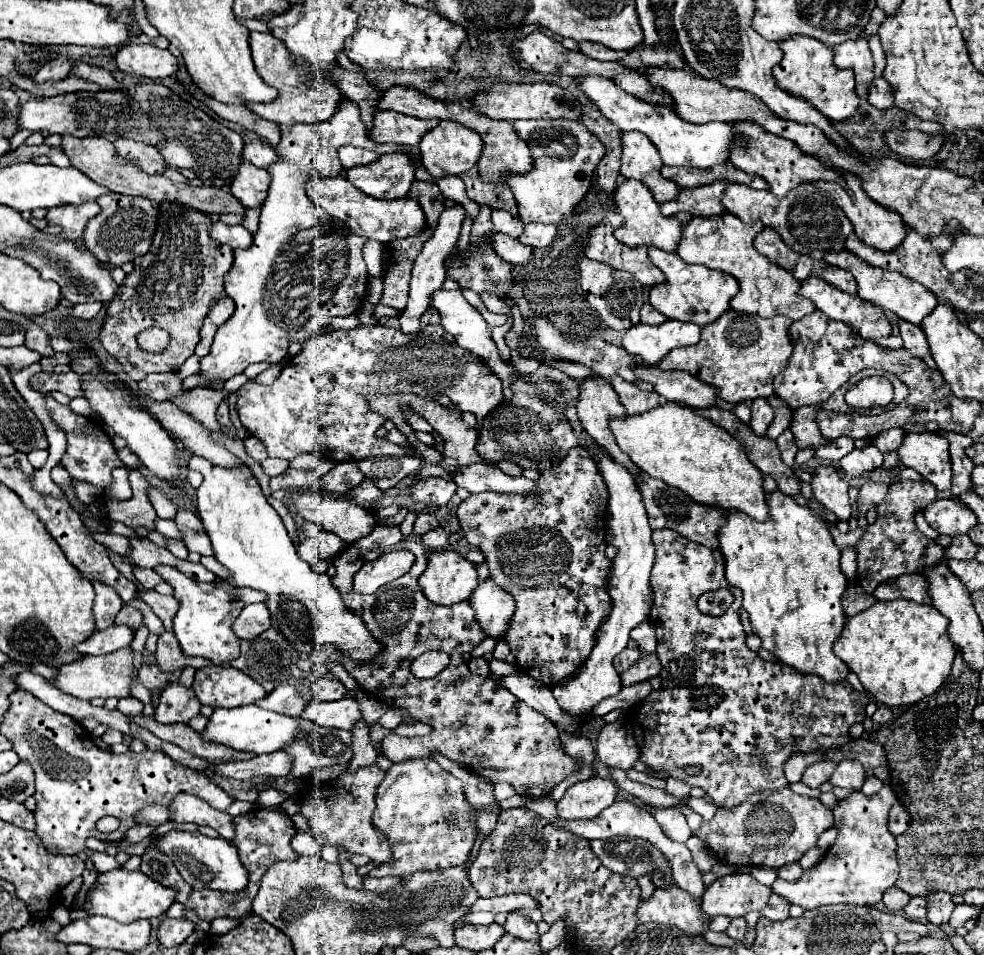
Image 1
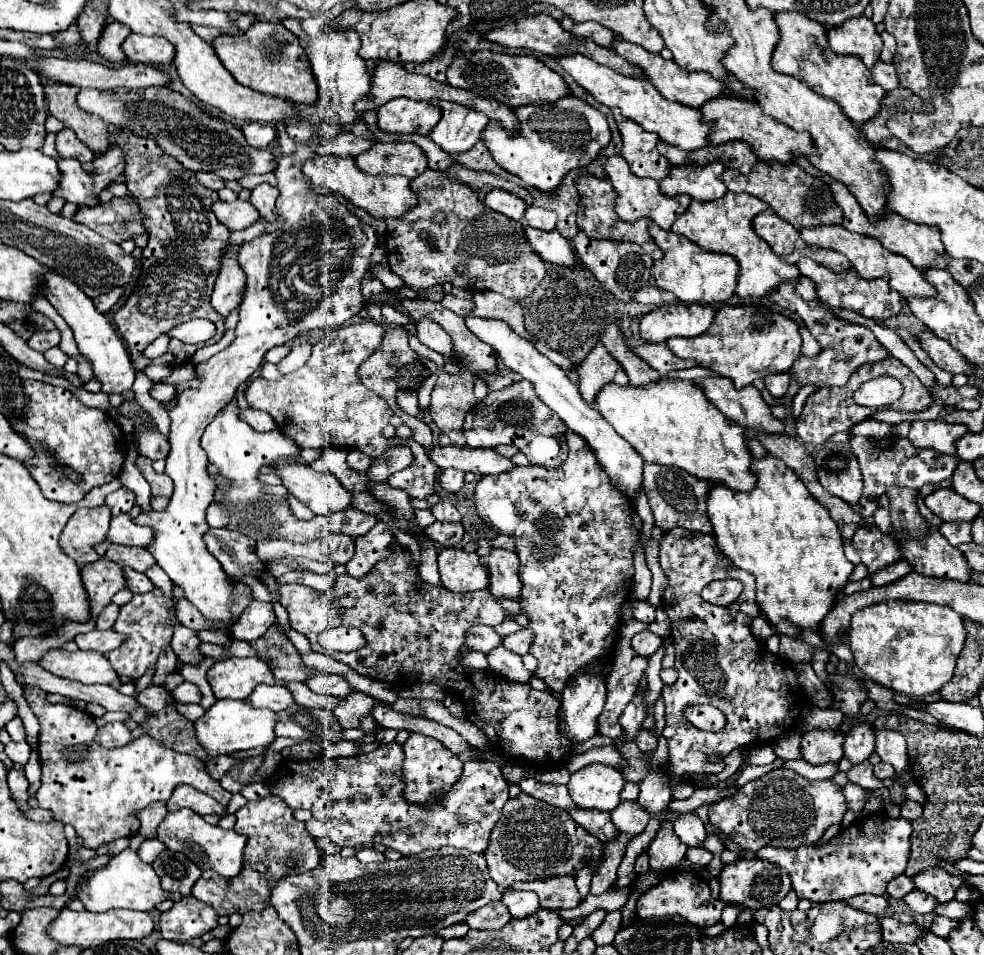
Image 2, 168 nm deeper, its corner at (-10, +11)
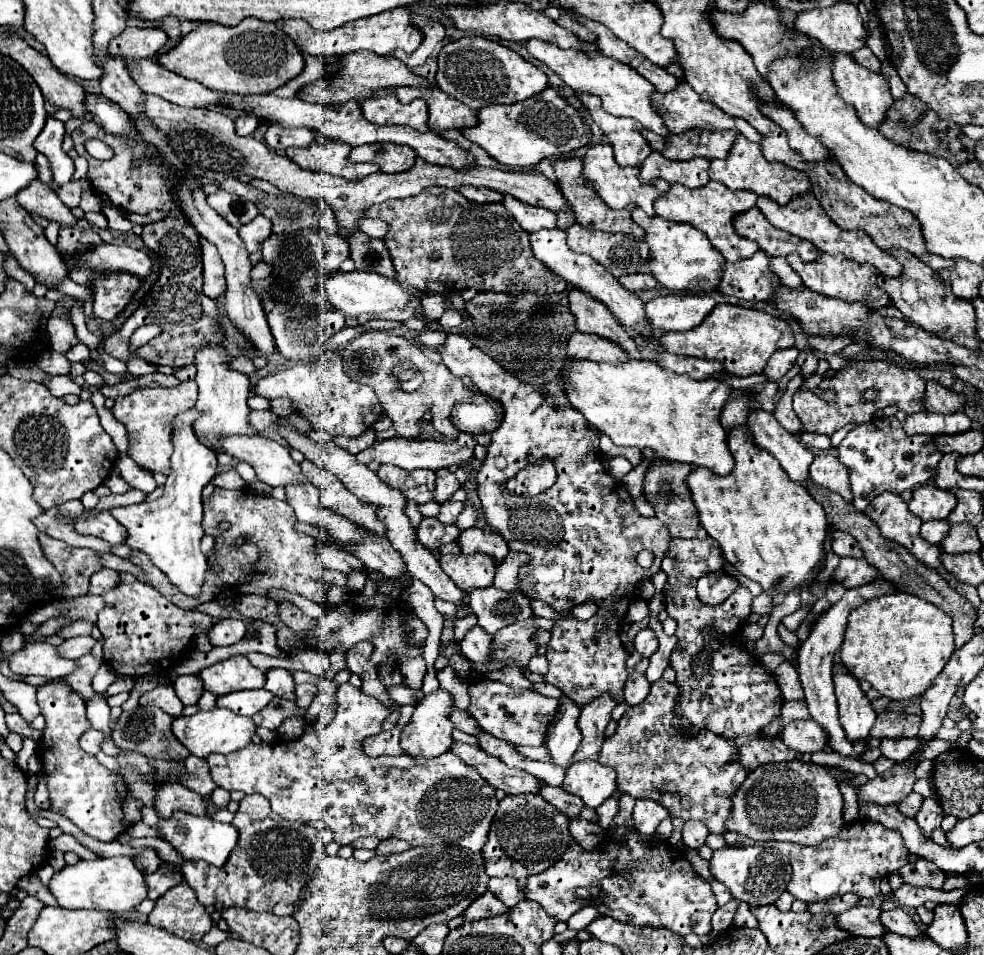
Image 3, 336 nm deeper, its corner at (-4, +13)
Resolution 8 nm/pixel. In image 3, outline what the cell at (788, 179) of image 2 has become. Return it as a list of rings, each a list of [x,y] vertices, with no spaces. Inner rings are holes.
[[[738,135],[738,141],[734,143],[734,149],[730,151],[730,157],[726,157],[726,161],[710,161],[710,171],[708,173],[710,173],[712,181],[724,183],[730,189],[754,191],[756,195],[770,197],[778,205],[790,203],[794,195],[802,195],[802,193],[812,191],[812,183],[810,183],[810,177],[806,173],[788,169],[782,163],[766,161],[764,155],[762,155],[760,143],[746,141],[746,137],[742,137],[742,135]]]

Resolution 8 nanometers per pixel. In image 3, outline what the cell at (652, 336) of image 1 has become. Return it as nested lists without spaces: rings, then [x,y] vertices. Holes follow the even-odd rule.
[[[666,295],[646,303],[646,319],[656,333],[690,331],[704,321],[714,305],[716,301],[710,295]]]

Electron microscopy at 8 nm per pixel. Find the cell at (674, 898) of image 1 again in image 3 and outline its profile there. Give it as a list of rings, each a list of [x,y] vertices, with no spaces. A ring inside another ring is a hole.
[[[630,831],[624,847],[608,839],[594,853],[584,851],[572,841],[554,865],[518,883],[526,899],[540,903],[558,921],[568,921],[578,909],[592,905],[602,915],[622,923],[668,927],[678,935],[706,935],[710,931],[710,917],[718,909],[708,881],[700,879],[682,849],[658,841],[656,835],[640,837],[636,831]]]

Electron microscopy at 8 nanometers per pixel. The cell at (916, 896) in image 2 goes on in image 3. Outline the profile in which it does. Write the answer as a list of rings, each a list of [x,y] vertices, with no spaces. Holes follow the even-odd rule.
[[[902,885],[900,889],[894,891],[894,897],[900,905],[904,907],[918,907],[924,905],[926,901],[934,903],[958,903],[962,899],[962,891],[934,891],[934,889],[922,889],[914,885]]]

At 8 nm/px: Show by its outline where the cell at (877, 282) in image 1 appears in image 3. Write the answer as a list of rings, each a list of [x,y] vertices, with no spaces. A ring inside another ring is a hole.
[[[806,193],[802,197],[794,197],[794,201],[790,201],[790,205],[774,205],[774,201],[770,201],[768,197],[758,197],[758,209],[764,213],[764,217],[778,229],[790,233],[790,235],[798,235],[802,239],[808,239],[810,243],[814,243],[820,251],[828,253],[828,255],[844,255],[850,261],[856,263],[870,263],[874,265],[882,275],[886,277],[900,277],[902,275],[902,265],[896,261],[894,255],[878,249],[878,245],[874,245],[874,241],[862,233],[862,231],[842,231],[838,229],[830,217],[822,211],[818,199],[812,193]]]

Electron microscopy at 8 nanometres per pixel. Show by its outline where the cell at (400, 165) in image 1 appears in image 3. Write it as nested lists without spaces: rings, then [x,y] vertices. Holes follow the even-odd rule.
[[[372,143],[354,147],[348,155],[352,163],[376,163],[386,173],[402,173],[416,161],[414,149],[394,143]]]

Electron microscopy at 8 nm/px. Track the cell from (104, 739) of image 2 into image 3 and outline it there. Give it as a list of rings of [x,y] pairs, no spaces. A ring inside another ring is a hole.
[[[88,729],[82,737],[80,737],[80,747],[90,753],[90,755],[96,755],[104,743],[104,733],[98,731],[98,729]]]

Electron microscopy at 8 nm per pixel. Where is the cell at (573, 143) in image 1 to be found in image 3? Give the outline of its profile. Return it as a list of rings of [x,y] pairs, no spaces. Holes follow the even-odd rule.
[[[548,87],[536,97],[514,105],[488,105],[478,111],[478,125],[462,129],[462,135],[472,143],[478,143],[492,159],[512,169],[534,167],[546,157],[564,155],[590,143],[592,131],[582,119],[580,111],[566,103],[556,89]]]

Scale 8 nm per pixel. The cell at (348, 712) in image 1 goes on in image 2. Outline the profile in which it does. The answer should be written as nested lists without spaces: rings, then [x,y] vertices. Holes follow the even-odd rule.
[[[282,683],[284,687],[290,689],[294,701],[302,707],[322,707],[322,709],[332,709],[340,703],[338,697],[326,697],[326,695],[318,695],[314,691],[310,691],[304,683]]]

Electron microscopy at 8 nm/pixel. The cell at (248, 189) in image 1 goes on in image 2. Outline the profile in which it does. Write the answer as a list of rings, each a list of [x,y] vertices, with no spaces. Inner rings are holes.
[[[268,183],[258,185],[252,195],[250,195],[250,203],[260,211],[260,217],[268,223],[266,225],[266,233],[276,231],[276,227],[280,227],[280,217],[276,213],[276,199],[278,199],[278,189],[270,187]]]

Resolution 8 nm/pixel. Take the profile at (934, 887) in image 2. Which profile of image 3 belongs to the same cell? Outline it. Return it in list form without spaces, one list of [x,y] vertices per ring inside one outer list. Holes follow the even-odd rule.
[[[918,859],[916,863],[906,863],[898,873],[904,879],[904,883],[916,885],[916,887],[942,889],[944,879],[946,879],[946,873],[942,873],[942,869],[938,869],[928,859]]]

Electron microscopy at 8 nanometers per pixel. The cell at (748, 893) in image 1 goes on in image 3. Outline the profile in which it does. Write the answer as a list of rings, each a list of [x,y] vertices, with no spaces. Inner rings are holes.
[[[756,843],[752,847],[726,845],[714,851],[710,859],[710,873],[730,889],[734,899],[758,907],[758,905],[776,903],[776,899],[786,891],[786,885],[790,881],[790,863],[786,855],[782,855],[770,845],[762,845],[762,843]]]

